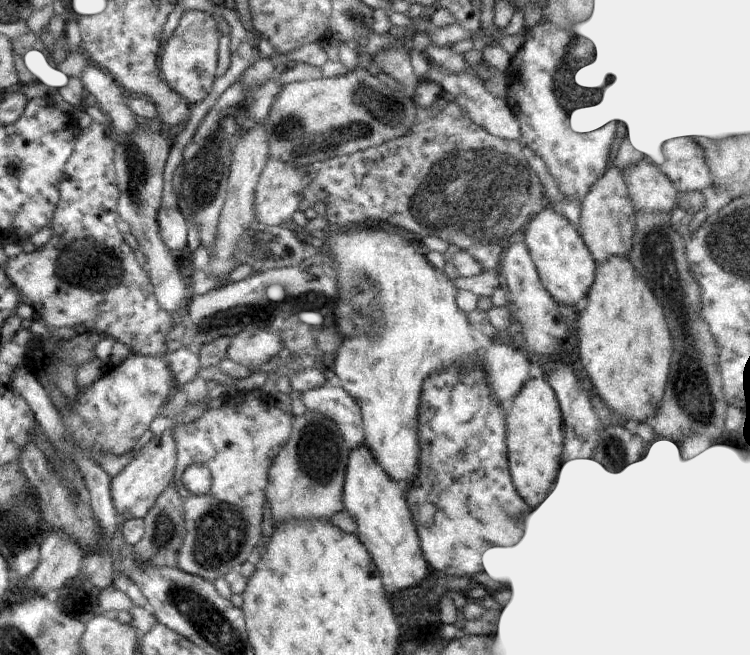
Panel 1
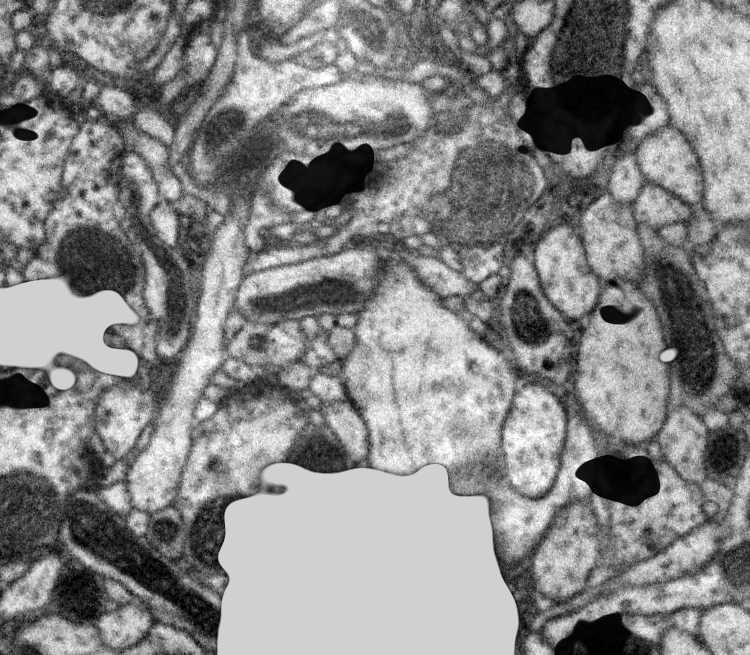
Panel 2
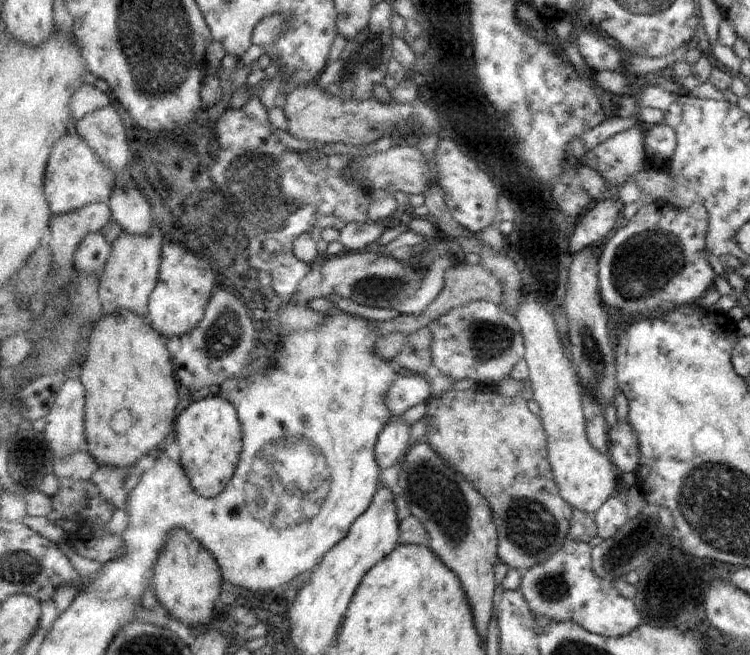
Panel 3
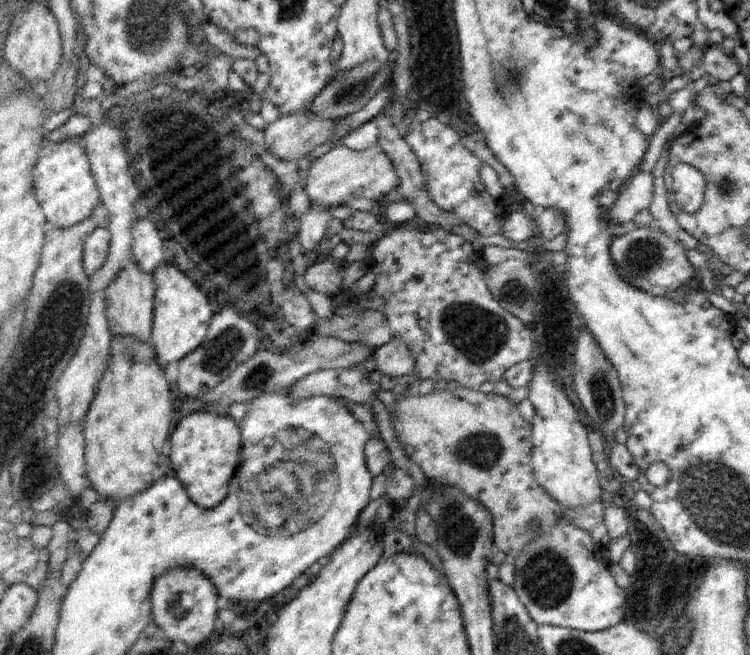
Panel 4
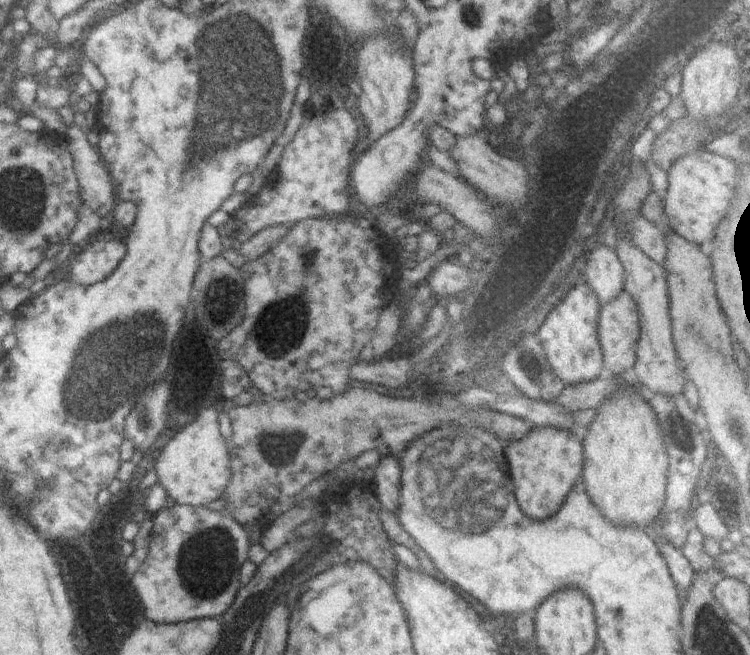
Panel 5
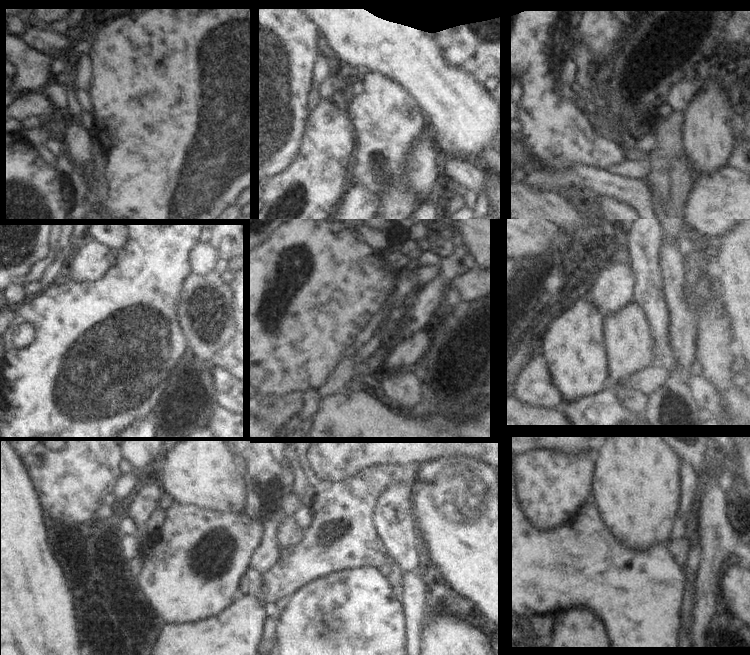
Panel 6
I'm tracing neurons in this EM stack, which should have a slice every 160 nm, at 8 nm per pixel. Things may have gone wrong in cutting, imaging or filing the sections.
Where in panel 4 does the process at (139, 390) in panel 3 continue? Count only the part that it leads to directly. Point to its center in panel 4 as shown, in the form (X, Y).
(130, 418)

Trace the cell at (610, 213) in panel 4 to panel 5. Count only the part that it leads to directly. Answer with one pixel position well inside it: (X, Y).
(98, 191)

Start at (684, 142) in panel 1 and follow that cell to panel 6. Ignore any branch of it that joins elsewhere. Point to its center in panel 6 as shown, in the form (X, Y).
(725, 208)

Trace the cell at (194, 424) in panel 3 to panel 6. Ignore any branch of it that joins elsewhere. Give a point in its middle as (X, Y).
(549, 489)

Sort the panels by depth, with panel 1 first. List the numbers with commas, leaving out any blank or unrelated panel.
1, 2, 3, 4, 5, 6

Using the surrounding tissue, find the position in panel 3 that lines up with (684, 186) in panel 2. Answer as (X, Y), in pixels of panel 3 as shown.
(65, 186)

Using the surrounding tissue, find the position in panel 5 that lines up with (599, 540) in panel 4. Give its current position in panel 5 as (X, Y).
(150, 540)

